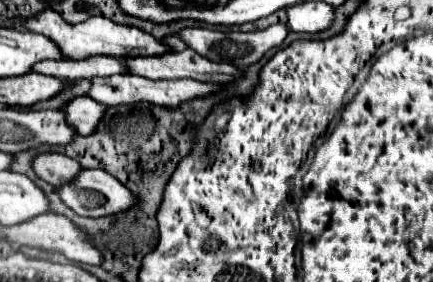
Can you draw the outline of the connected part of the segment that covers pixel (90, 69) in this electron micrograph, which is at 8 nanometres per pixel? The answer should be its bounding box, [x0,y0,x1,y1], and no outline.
[35,56,129,80]

